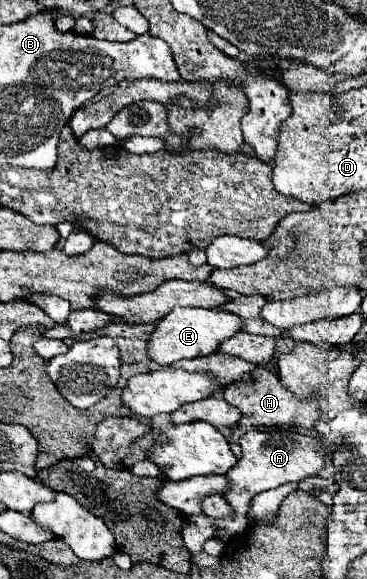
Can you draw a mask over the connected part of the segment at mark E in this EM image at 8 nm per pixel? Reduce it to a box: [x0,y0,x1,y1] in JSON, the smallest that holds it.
[146,308,242,366]

